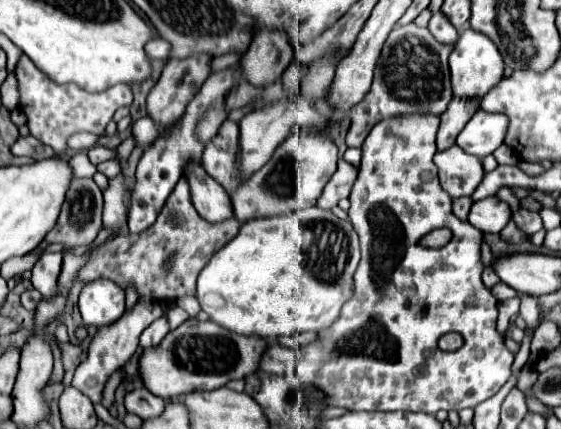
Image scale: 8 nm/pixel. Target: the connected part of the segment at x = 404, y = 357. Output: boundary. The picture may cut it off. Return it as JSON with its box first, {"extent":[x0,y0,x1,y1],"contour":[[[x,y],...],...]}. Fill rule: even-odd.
{"extent":[296,113,514,411],"contour":[[[432,113],[394,115],[378,121],[362,145],[362,165],[350,193],[352,205],[348,209],[348,219],[362,247],[362,259],[354,273],[356,291],[342,307],[342,317],[334,325],[320,331],[316,341],[298,347],[300,359],[296,365],[298,381],[318,385],[334,407],[346,407],[350,411],[458,411],[490,399],[512,375],[510,365],[514,355],[504,347],[496,331],[498,301],[480,279],[484,271],[480,261],[484,233],[474,229],[468,221],[454,217],[450,209],[452,197],[440,187],[438,167],[432,161],[438,125],[440,117]],[[438,227],[448,227],[454,233],[450,243],[440,249],[420,247],[420,237]],[[450,331],[458,331],[464,337],[464,345],[452,353],[438,349],[438,339]]]}

